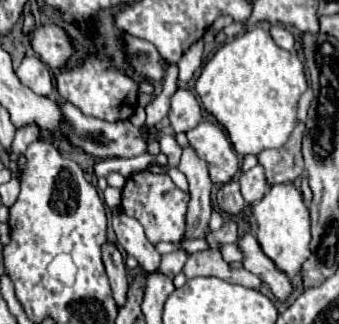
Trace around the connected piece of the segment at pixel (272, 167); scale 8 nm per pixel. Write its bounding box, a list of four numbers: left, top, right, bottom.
[258,124,304,186]

